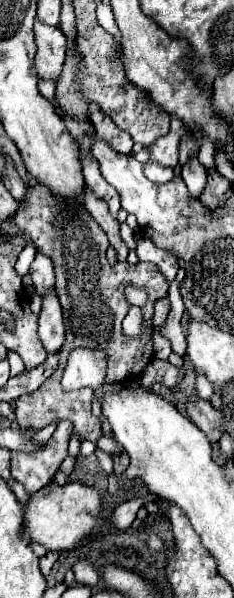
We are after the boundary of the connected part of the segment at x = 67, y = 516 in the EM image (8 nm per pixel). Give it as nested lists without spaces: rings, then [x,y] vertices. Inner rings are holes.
[[[69,482],[65,486],[53,484],[49,490],[33,494],[29,506],[23,508],[23,514],[25,534],[29,534],[33,542],[39,542],[47,550],[73,550],[103,526],[103,496],[97,488],[79,482]]]

